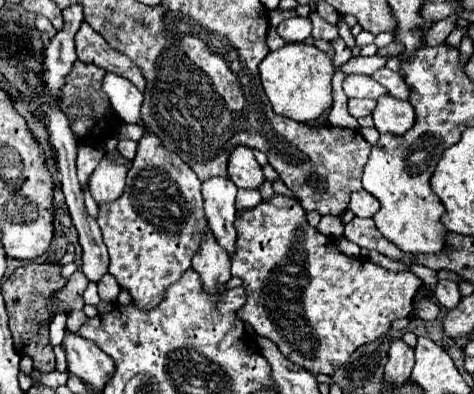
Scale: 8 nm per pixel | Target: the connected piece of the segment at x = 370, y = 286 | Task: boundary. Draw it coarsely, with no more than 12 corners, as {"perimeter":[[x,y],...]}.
{"perimeter":[[276,193],[240,211],[236,317],[312,373],[422,285],[338,251]]}

